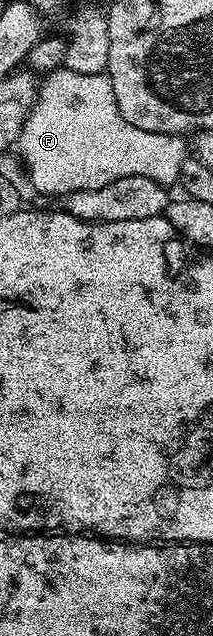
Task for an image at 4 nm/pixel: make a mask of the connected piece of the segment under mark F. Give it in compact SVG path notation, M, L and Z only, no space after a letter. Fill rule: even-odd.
M59 69L47 72L45 79L48 80L39 84L36 104L18 140L18 154L30 173L30 181L34 181L37 196L63 197L75 191L102 189L102 185L110 185L110 181L122 177L148 177L150 181L165 185L179 180L184 160L190 155L189 144L187 147L178 135L159 135L130 125L118 109L114 85L107 74L91 75Z

